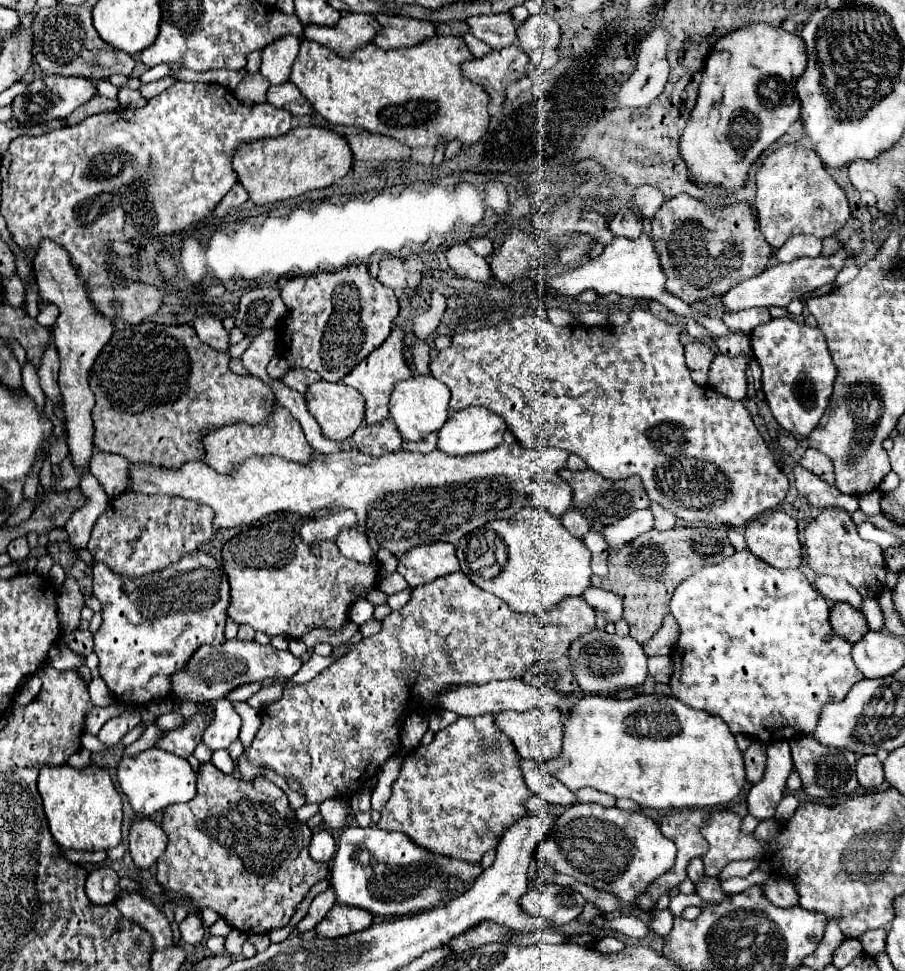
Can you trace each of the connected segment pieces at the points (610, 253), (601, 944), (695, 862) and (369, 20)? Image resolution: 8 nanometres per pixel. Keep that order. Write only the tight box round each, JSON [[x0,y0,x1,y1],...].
[[538,235,730,337],[594,937,624,953],[688,857,704,883],[304,13,380,57]]

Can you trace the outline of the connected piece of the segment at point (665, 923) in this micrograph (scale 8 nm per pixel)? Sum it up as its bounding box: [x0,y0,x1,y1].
[650,909,672,937]

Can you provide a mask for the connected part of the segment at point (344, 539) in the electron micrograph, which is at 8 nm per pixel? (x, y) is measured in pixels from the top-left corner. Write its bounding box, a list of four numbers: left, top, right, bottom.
[336,529,376,563]

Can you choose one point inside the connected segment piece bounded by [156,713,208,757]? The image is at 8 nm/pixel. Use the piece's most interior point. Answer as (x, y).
(182, 742)

